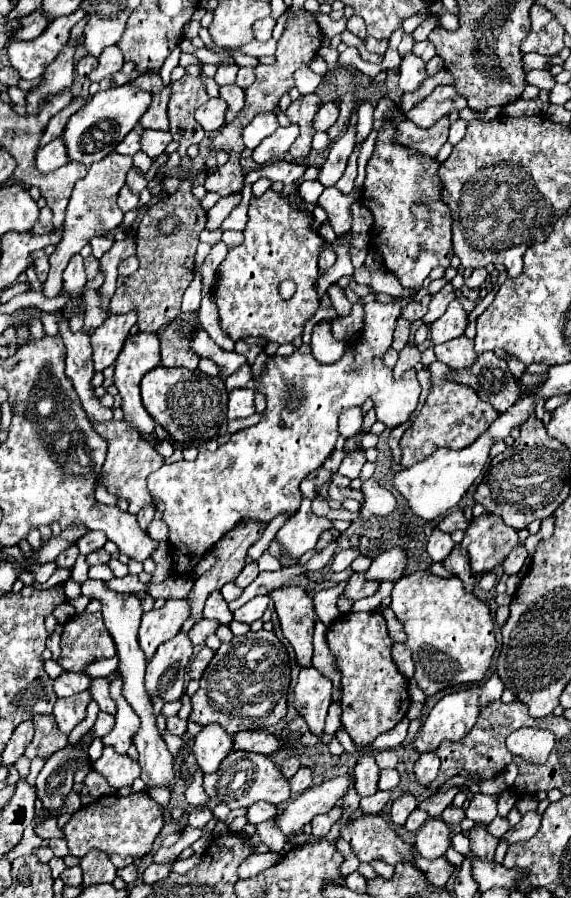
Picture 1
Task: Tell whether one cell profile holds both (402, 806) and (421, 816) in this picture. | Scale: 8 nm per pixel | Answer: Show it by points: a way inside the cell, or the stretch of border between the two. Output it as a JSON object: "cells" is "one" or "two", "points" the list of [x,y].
{"cells":"two","points":[[403,826],[405,824],[405,821],[407,820],[407,817],[409,817],[409,815],[416,808],[418,808]]}

